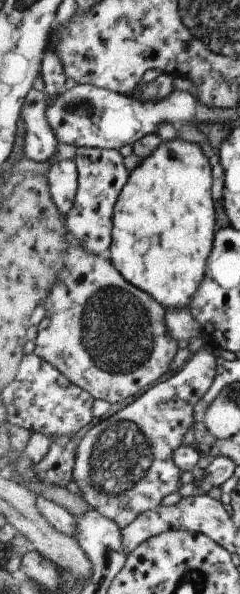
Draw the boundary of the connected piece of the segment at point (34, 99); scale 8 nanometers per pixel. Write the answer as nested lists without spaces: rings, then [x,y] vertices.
[[[33,88],[27,94],[23,108],[25,131],[21,141],[22,151],[33,161],[51,161],[60,142],[47,119],[48,99],[46,92]]]

